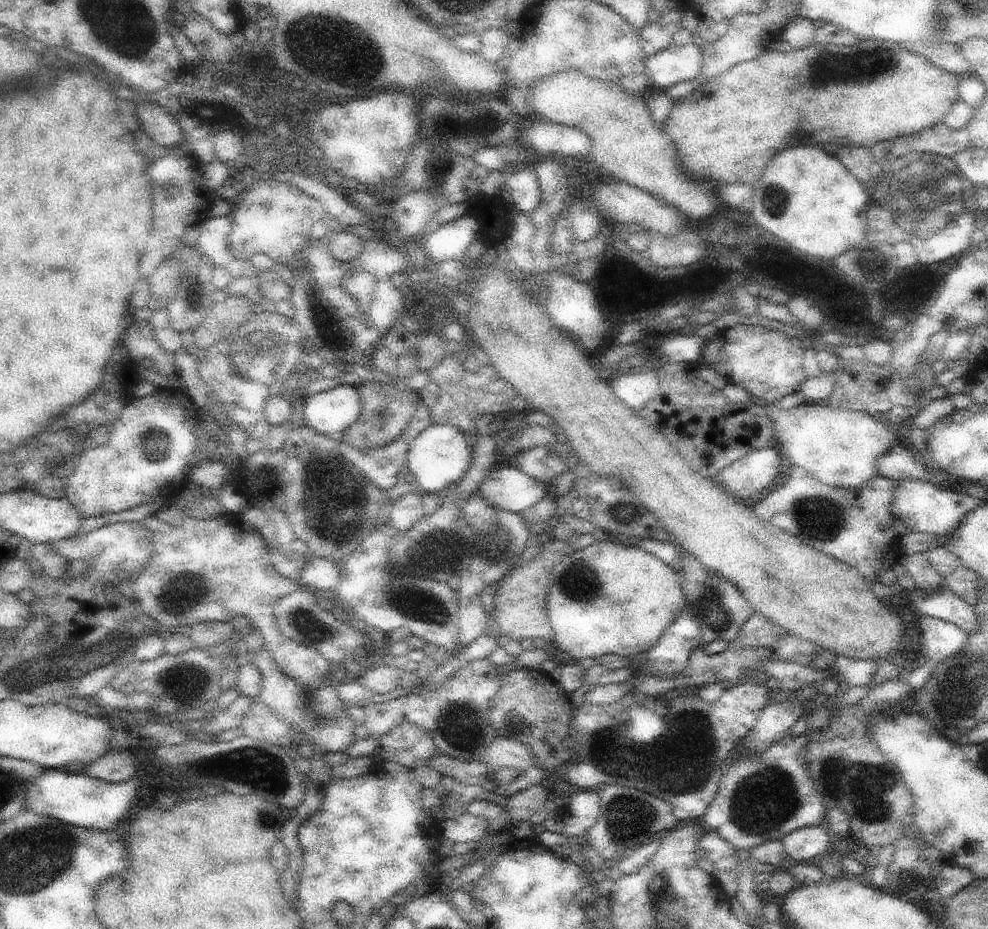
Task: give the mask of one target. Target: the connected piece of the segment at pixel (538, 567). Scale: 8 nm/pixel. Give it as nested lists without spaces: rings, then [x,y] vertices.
[[[552,538],[543,545],[543,551],[533,561],[512,571],[504,583],[495,587],[495,620],[504,636],[512,638],[514,642],[517,641],[517,647],[521,640],[526,638],[540,640],[541,643],[543,640],[553,640],[553,630],[546,612],[551,574],[554,566],[562,562],[568,553],[574,552],[575,548],[575,545],[570,546],[560,539]]]

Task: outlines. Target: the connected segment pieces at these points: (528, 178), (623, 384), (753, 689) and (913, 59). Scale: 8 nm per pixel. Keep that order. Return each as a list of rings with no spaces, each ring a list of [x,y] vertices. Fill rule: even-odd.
[[[522,167],[506,180],[507,196],[520,213],[532,214],[540,204],[541,190],[537,168]]]
[[[658,363],[653,364],[650,371],[635,369],[626,373],[613,373],[609,376],[610,386],[616,396],[635,411],[645,409],[654,395],[658,394],[660,377]]]
[[[762,679],[758,683],[748,682],[726,688],[722,696],[714,702],[705,701],[694,693],[679,695],[670,700],[659,697],[658,702],[654,702],[652,706],[642,706],[638,702],[640,697],[634,692],[628,693],[618,702],[604,706],[592,704],[586,698],[584,705],[577,709],[574,716],[575,726],[579,730],[575,747],[576,758],[568,764],[568,772],[564,774],[564,778],[568,780],[572,790],[600,790],[608,785],[640,789],[669,802],[679,821],[703,817],[718,794],[719,780],[723,775],[723,760],[739,740],[756,726],[764,708],[778,697],[776,694],[770,696],[770,690]],[[656,714],[664,714],[664,734],[658,736],[654,742],[635,742],[634,732],[631,734],[628,728],[634,724],[634,720],[652,720],[650,716]]]
[[[864,39],[860,40],[856,45],[849,47],[848,45],[819,45],[814,43],[805,49],[792,49],[791,51],[774,51],[768,49],[764,54],[758,56],[751,61],[737,64],[729,71],[719,74],[716,78],[709,80],[700,88],[694,90],[688,98],[683,98],[675,102],[672,112],[667,116],[663,129],[666,134],[674,141],[678,149],[679,162],[681,169],[694,179],[699,181],[720,180],[722,184],[732,183],[748,183],[753,187],[757,187],[762,180],[763,172],[768,166],[768,162],[772,160],[772,156],[776,156],[778,152],[786,150],[788,146],[798,146],[798,144],[836,144],[840,147],[870,147],[877,142],[892,141],[893,138],[913,135],[921,130],[944,123],[948,111],[951,110],[953,104],[960,98],[959,96],[959,76],[948,72],[943,68],[932,64],[922,55],[914,54],[898,43],[892,41],[883,41],[882,39]]]

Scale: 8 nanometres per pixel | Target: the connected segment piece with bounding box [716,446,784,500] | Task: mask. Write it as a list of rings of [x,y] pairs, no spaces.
[[[775,446],[753,450],[744,458],[729,464],[716,478],[738,500],[762,492],[778,476],[780,458]]]

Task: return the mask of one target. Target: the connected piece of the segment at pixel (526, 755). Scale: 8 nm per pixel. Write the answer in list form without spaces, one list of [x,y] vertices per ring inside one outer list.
[[[500,737],[491,744],[483,758],[483,770],[488,774],[501,768],[525,771],[533,764],[533,752],[522,741]]]

